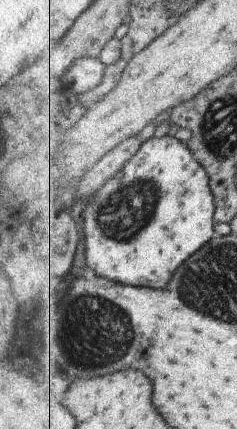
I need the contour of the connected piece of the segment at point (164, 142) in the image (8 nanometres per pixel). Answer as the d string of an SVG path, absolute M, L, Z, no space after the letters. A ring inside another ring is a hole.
M163 136L160 138L151 137L146 142L143 142L141 149L133 156L133 159L125 165L125 169L121 169L115 177L111 177L103 189L90 200L80 211L78 216L82 219L83 231L84 231L84 247L85 247L85 259L87 259L87 265L97 273L99 276L107 277L111 281L117 281L117 283L129 283L129 285L141 285L141 287L153 287L153 289L165 289L169 285L169 281L173 279L175 271L193 255L197 253L199 249L203 248L203 245L207 245L211 239L215 237L215 213L216 213L216 197L212 192L212 185L210 182L210 174L207 173L205 167L199 163L195 153L190 149L188 144L181 143L174 136ZM137 185L143 185L143 191L149 195L147 199L149 201L137 201Z

